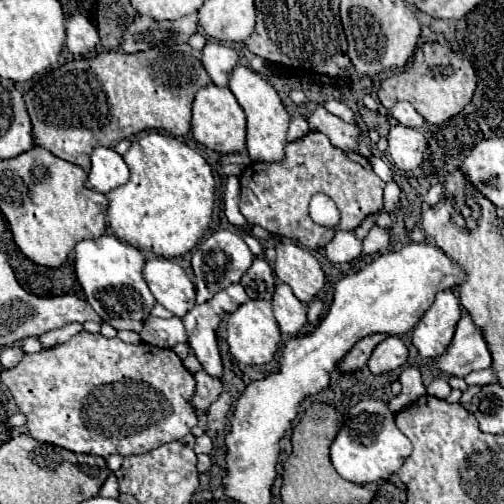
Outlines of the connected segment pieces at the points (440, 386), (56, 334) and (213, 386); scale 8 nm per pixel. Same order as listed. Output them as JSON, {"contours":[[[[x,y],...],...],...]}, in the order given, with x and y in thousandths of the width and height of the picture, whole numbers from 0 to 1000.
{"contours":[[[[863,750],[863,754],[847,766],[847,782],[851,782],[851,786],[863,786],[863,790],[871,790],[871,794],[883,794],[883,790],[891,786],[891,778],[895,778],[895,766],[891,766],[891,758],[887,758],[883,750]]],[[[141,639],[141,643],[129,643],[129,647],[113,651],[113,655],[93,659],[89,667],[81,667],[81,679],[85,679],[85,687],[89,687],[89,690],[101,690],[101,687],[113,687],[113,683],[133,679],[141,667],[149,667],[149,663],[153,663],[153,659],[161,659],[161,655],[165,655],[165,647],[161,647],[161,643]]],[[[387,738],[387,754],[391,754],[391,778],[383,786],[383,806],[391,810],[391,817],[407,817],[415,810],[415,802],[423,794],[431,794],[431,786],[442,778],[442,758],[415,746],[411,738]]]]}

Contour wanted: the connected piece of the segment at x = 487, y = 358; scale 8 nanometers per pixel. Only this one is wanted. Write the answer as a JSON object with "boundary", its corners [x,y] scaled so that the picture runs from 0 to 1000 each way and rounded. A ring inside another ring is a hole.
{"boundary":[[[919,623],[903,667],[883,694],[883,702],[855,714],[855,730],[883,738],[887,746],[923,750],[938,734],[958,734],[974,726],[974,702],[950,655],[938,647],[931,623]]]}

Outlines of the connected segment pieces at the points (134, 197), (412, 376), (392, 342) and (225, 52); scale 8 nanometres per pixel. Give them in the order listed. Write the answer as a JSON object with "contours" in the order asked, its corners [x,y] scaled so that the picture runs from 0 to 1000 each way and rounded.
{"contours":[[[[288,262],[284,270],[268,274],[244,317],[260,337],[260,353],[252,365],[232,369],[212,385],[212,429],[220,456],[260,488],[308,500],[312,508],[343,512],[375,500],[419,444],[427,405],[427,353],[419,329],[367,282],[319,262]]],[[[812,726],[808,734],[800,734],[796,746],[792,746],[792,758],[800,766],[796,770],[796,782],[792,786],[780,786],[772,794],[772,802],[768,802],[780,821],[796,817],[800,810],[812,810],[831,786],[843,782],[843,766],[835,758],[835,738],[831,738],[827,726]]],[[[772,667],[740,694],[728,726],[740,742],[756,742],[756,738],[772,738],[772,734],[800,726],[808,706],[812,706],[812,698],[808,698],[808,687],[800,683],[800,675],[788,667]]],[[[411,83],[403,95],[403,131],[431,171],[454,167],[454,147],[474,123],[470,103],[438,83]]]]}

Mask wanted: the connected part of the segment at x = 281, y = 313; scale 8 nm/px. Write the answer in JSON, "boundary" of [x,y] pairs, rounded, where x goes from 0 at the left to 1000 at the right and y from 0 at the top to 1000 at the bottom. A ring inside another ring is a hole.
{"boundary":[[[550,560],[546,583],[542,583],[542,619],[562,667],[589,663],[609,639],[609,607],[593,599],[581,587],[577,571],[562,560]]]}

